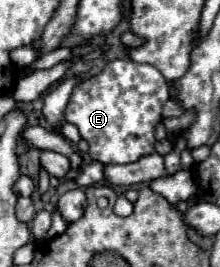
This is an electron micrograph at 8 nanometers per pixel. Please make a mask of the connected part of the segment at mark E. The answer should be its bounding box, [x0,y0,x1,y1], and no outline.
[65,60,169,164]

